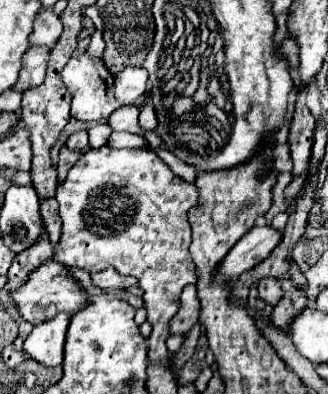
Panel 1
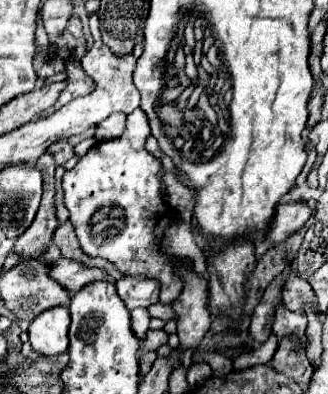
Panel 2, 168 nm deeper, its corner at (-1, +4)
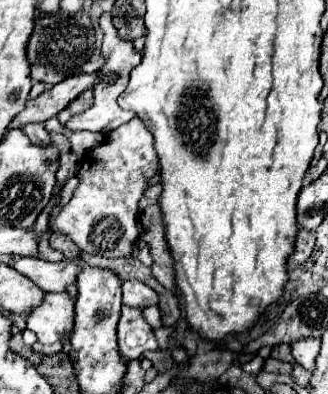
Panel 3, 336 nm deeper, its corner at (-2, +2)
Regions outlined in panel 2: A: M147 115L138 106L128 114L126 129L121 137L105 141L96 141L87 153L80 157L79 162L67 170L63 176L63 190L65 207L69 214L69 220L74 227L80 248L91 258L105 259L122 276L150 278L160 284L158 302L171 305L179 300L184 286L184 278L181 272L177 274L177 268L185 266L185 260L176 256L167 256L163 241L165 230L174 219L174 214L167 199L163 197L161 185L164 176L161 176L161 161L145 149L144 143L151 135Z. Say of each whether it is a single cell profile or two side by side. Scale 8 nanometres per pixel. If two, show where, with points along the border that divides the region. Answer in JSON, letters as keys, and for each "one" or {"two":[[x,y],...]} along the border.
{"A":"one"}

